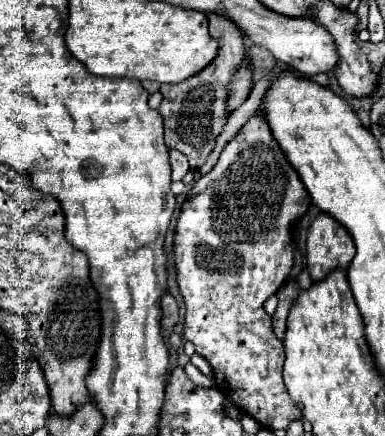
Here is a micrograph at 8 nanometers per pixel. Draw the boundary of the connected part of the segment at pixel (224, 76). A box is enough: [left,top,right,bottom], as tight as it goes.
[158,16,244,170]

